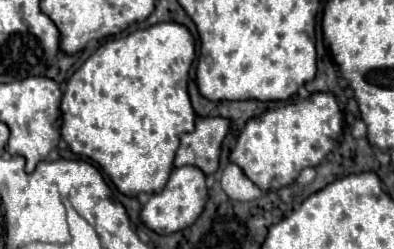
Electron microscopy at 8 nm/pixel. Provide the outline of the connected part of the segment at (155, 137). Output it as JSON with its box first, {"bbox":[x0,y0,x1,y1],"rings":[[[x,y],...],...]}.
{"bbox":[60,22,196,196],"rings":[[[162,22],[162,24],[154,24],[150,28],[144,28],[144,30],[136,30],[124,38],[116,38],[116,40],[108,40],[104,42],[74,74],[72,78],[68,80],[66,84],[66,92],[62,96],[62,102],[60,102],[60,134],[64,138],[64,142],[70,146],[70,150],[78,156],[86,156],[90,160],[94,160],[106,174],[108,178],[114,182],[114,186],[126,194],[126,196],[138,196],[142,192],[146,194],[158,194],[164,190],[166,186],[166,180],[172,172],[172,162],[174,162],[174,154],[178,150],[178,144],[180,144],[180,134],[190,134],[194,130],[194,110],[190,106],[190,98],[188,98],[188,70],[192,66],[192,60],[196,56],[196,50],[194,50],[194,38],[192,34],[188,32],[188,28],[180,26],[180,24],[174,24],[174,22]]]}

